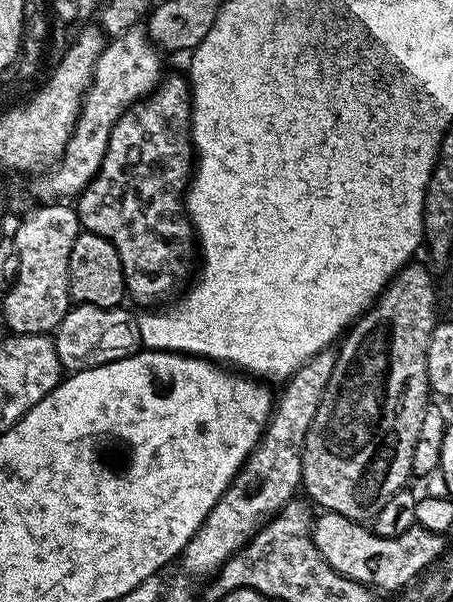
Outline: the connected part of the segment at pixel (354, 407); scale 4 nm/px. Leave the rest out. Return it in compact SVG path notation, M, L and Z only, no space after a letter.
M415 263L404 264L392 276L379 299L342 337L333 366L333 378L329 378L329 386L325 386L317 414L313 414L313 422L305 434L301 458L302 491L307 491L312 496L310 499L316 505L320 504L320 509L336 512L350 520L374 521L381 506L385 506L393 494L404 491L408 487L407 479L413 476L413 446L417 446L421 418L431 392L426 377L426 354L430 335L437 323L435 280L425 265Z

